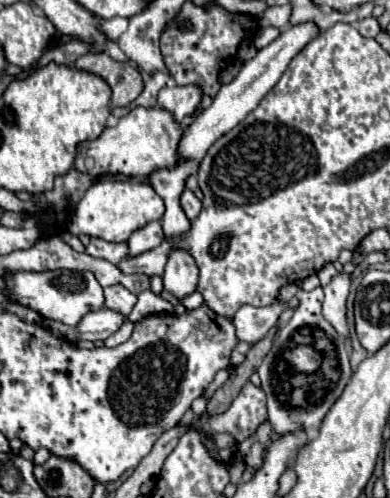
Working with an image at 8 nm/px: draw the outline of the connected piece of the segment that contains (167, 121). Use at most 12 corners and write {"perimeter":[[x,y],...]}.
{"perimeter":[[133,108],[75,168],[145,176],[177,160],[181,124],[163,108]]}

